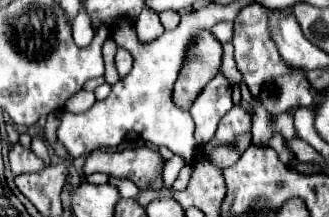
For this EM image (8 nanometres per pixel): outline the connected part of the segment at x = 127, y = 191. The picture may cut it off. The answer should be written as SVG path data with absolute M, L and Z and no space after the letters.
M109 176L108 182L119 189L122 198L135 199L139 194L139 188L129 179L119 179Z

